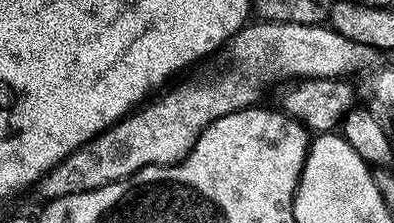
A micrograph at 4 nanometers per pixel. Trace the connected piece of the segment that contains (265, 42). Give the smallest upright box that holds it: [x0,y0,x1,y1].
[35,22,378,202]

